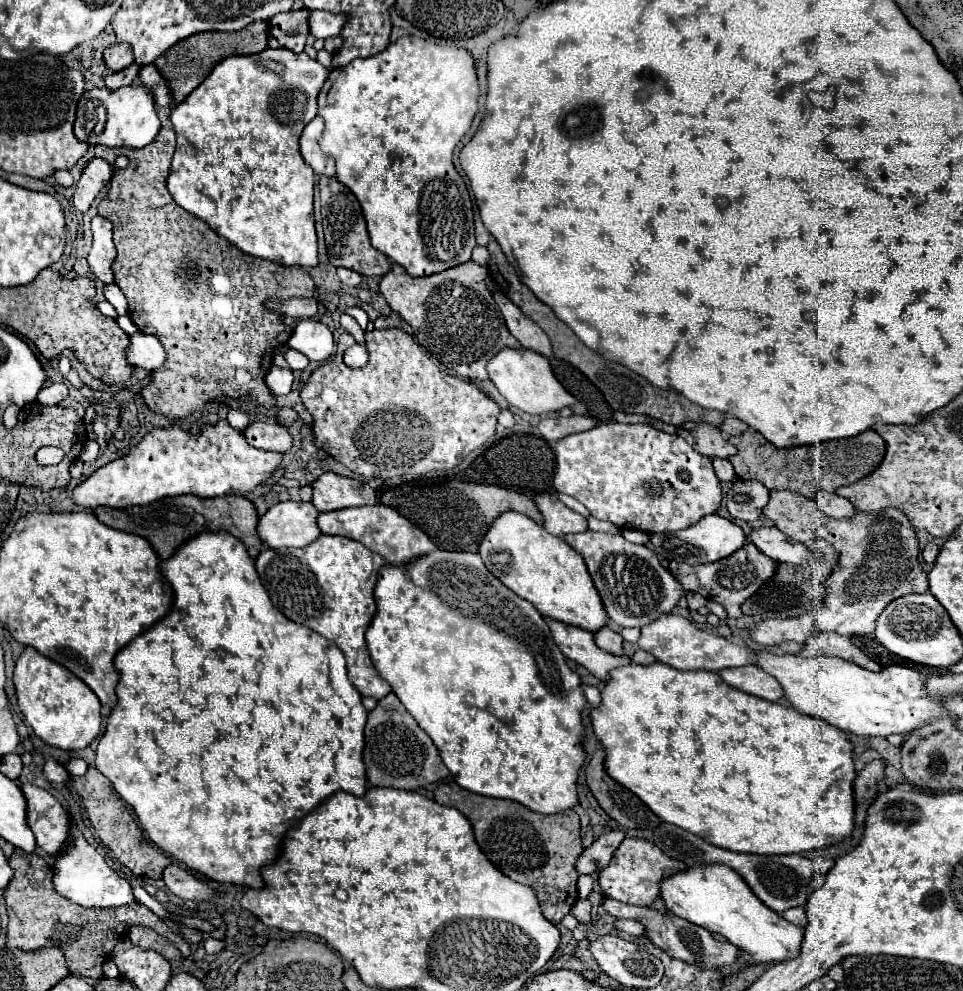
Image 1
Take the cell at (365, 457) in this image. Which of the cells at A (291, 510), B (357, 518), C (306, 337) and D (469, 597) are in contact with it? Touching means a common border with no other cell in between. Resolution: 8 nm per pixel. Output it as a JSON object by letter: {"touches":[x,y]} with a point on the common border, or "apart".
{"A":"apart","B":"apart","C":{"touches":[332,354]},"D":"apart"}

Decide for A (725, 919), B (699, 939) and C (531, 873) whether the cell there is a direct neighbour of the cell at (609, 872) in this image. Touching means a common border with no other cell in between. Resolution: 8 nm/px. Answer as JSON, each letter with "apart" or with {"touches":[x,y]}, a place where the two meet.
{"A":{"touches":[667,878]},"B":{"touches":[625,902]},"C":"apart"}

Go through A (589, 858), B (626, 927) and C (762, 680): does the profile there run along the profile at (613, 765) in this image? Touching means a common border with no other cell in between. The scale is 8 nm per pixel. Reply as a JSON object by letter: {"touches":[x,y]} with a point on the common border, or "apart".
{"A":"apart","B":"apart","C":{"touches":[744,691]}}

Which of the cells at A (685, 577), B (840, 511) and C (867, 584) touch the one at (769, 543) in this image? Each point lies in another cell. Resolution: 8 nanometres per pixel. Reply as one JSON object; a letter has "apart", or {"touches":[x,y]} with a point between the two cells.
{"A":{"touches":[760,551]},"B":"apart","C":{"touches":[787,536]}}

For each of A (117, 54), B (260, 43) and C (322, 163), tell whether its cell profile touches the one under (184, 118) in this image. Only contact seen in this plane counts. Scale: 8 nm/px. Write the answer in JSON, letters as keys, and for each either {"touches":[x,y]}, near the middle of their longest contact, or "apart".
{"A":"apart","B":{"touches":[214,67]},"C":{"touches":[300,151]}}

